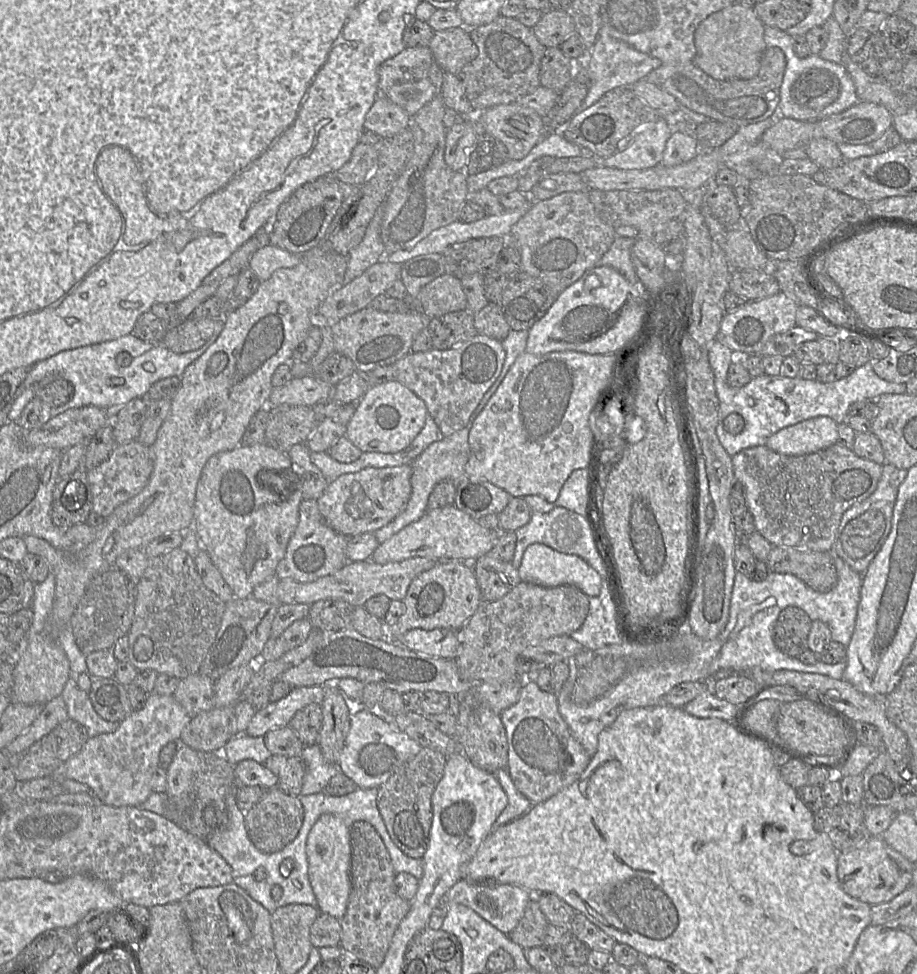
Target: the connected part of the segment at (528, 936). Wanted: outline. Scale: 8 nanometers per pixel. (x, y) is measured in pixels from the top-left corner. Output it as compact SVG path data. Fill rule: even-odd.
M532 895L525 907L522 918L507 935L510 940L523 949L543 946L548 924L546 917L540 910L536 896Z

